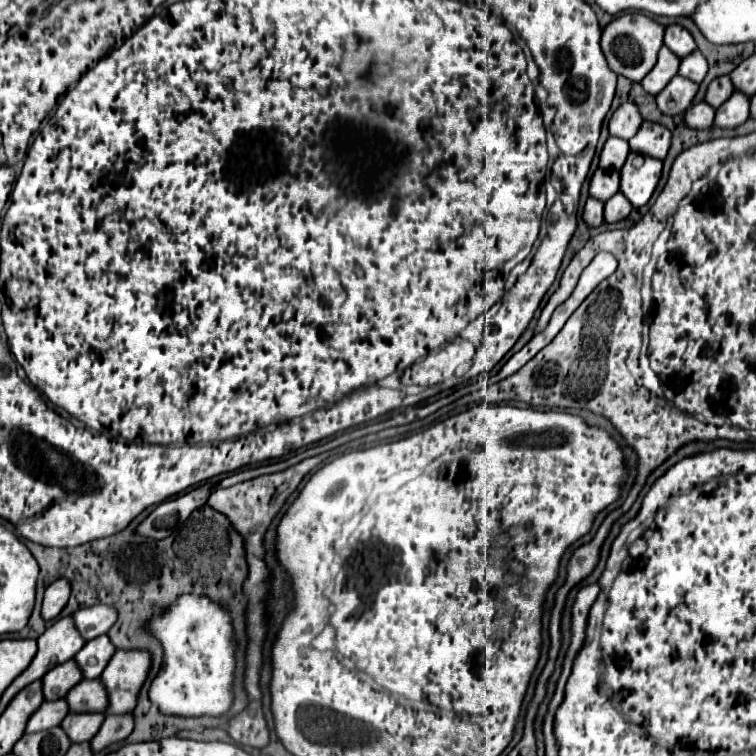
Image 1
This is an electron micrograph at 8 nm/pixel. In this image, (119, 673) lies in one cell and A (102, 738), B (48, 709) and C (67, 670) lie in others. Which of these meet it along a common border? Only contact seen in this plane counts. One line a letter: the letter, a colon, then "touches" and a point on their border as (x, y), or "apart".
A: touches (118, 713)
B: apart
C: apart

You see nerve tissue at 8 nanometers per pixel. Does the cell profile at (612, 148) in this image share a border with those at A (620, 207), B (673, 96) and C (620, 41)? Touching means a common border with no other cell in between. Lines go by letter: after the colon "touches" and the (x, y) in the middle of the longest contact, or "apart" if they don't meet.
A: apart
B: apart
C: apart

